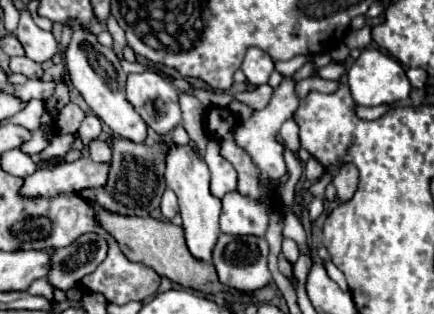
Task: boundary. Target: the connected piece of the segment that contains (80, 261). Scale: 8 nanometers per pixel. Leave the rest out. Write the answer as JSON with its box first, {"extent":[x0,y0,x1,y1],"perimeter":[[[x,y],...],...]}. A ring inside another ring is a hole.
{"extent":[48,233,108,291],"perimeter":[[[84,233],[72,245],[58,249],[52,255],[52,269],[48,283],[62,291],[74,287],[86,275],[90,275],[106,257],[108,243],[96,233]]]}

